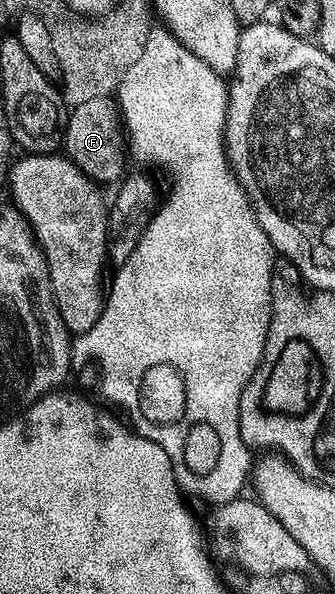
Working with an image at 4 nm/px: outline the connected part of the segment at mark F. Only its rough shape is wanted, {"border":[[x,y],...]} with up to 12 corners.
{"border":[[116,101],[68,111],[64,155],[97,184],[127,161]]}

